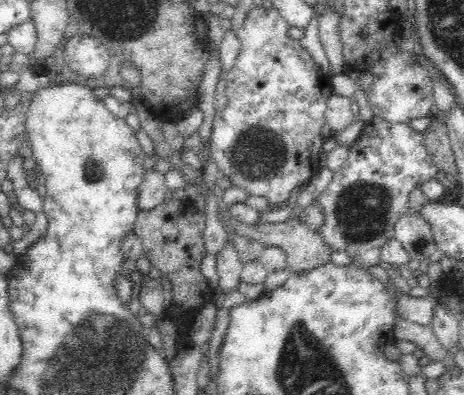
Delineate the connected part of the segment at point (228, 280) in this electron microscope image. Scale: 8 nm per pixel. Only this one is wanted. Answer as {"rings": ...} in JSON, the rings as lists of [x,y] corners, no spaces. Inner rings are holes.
{"rings":[[[228,241],[226,246],[215,254],[217,260],[217,274],[219,294],[226,295],[232,290],[238,290],[238,285],[241,280],[241,272],[243,269],[243,262],[240,260],[238,251],[232,243]]]}

